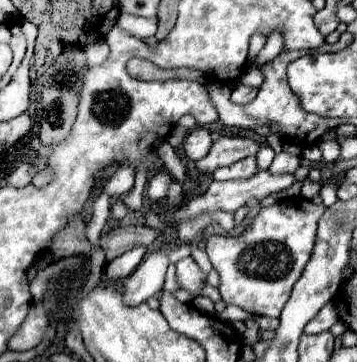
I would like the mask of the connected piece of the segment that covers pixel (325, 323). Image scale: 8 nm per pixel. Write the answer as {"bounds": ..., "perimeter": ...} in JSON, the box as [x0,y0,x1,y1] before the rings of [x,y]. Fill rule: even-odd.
{"bounds":[305,301,337,333],"perimeter":[[[329,301],[325,307],[321,307],[321,311],[305,325],[305,333],[321,333],[321,331],[329,331],[329,327],[337,321],[337,309],[333,309],[333,303]]]}

